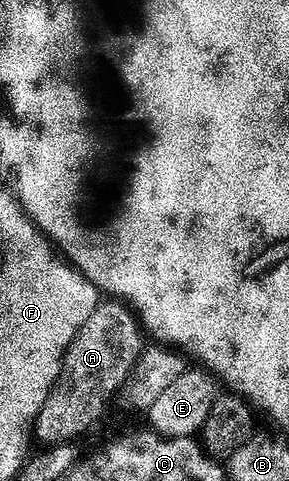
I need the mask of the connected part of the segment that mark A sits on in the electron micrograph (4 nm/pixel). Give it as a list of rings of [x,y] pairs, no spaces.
[[[103,300],[100,306],[88,309],[85,322],[75,328],[75,335],[63,357],[59,378],[53,384],[45,404],[41,404],[41,412],[33,423],[34,441],[43,443],[44,447],[61,446],[74,443],[99,417],[107,406],[107,401],[118,395],[124,380],[131,375],[135,368],[135,361],[139,358],[137,348],[144,348],[145,334],[139,325],[130,306],[118,300]]]

